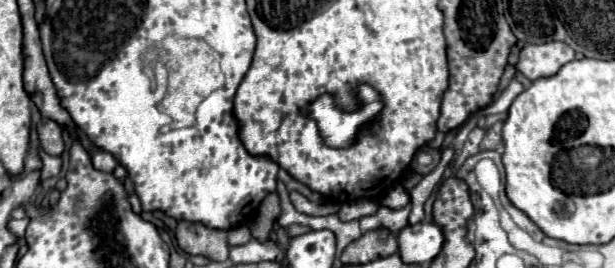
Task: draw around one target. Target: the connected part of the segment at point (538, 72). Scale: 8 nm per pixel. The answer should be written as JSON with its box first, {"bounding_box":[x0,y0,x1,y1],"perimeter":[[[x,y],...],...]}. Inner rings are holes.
{"bounding_box":[517,42,575,80],"perimeter":[[[545,42],[545,44],[527,44],[519,52],[517,72],[527,76],[529,80],[537,80],[541,76],[553,76],[563,64],[575,58],[575,50],[565,42]]]}

